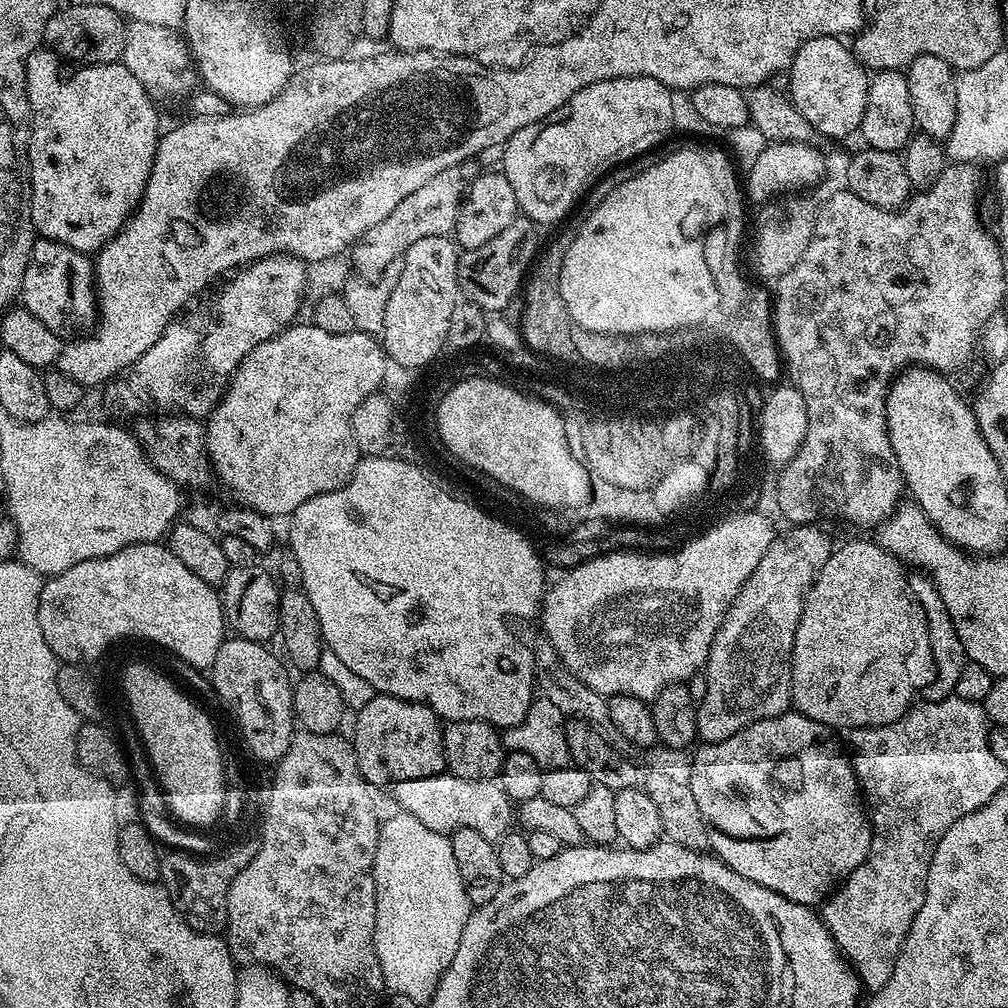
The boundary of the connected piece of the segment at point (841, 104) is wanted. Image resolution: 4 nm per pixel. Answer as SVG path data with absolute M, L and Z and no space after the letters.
M819 36L800 45L796 57L790 61L792 92L795 108L810 122L817 133L824 136L848 136L859 129L868 97L869 73L843 39Z

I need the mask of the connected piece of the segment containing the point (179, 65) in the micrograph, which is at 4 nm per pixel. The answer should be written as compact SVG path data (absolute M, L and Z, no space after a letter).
M131 21L127 25L124 39L124 54L122 62L142 82L148 95L191 97L198 88L198 73L191 52L188 51L188 41L175 28L154 26L150 22Z

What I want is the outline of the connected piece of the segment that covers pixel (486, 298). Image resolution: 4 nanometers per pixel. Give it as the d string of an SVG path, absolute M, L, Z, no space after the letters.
M520 214L517 215L514 222L510 222L510 226L506 226L506 230L502 230L502 234L498 234L495 238L490 238L490 242L485 242L483 246L478 246L477 248L469 248L467 250L460 252L460 261L458 262L458 282L460 283L460 290L463 299L473 300L479 308L485 310L501 310L512 298L515 296L520 296L522 289L526 283L526 277L538 255L538 244L536 248L536 231L538 231L537 225L533 221L529 220L527 216Z

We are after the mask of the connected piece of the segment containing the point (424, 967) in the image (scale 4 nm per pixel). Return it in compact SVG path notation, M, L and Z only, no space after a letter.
M411 818L381 823L380 841L376 847L374 878L376 879L376 929L374 946L378 962L382 966L384 987L389 993L409 996L412 1000L427 1002L450 966L458 946L462 942L464 927L470 915L466 890L462 886L462 874L458 874L458 862L454 862L452 841L443 832L435 832L422 822Z

